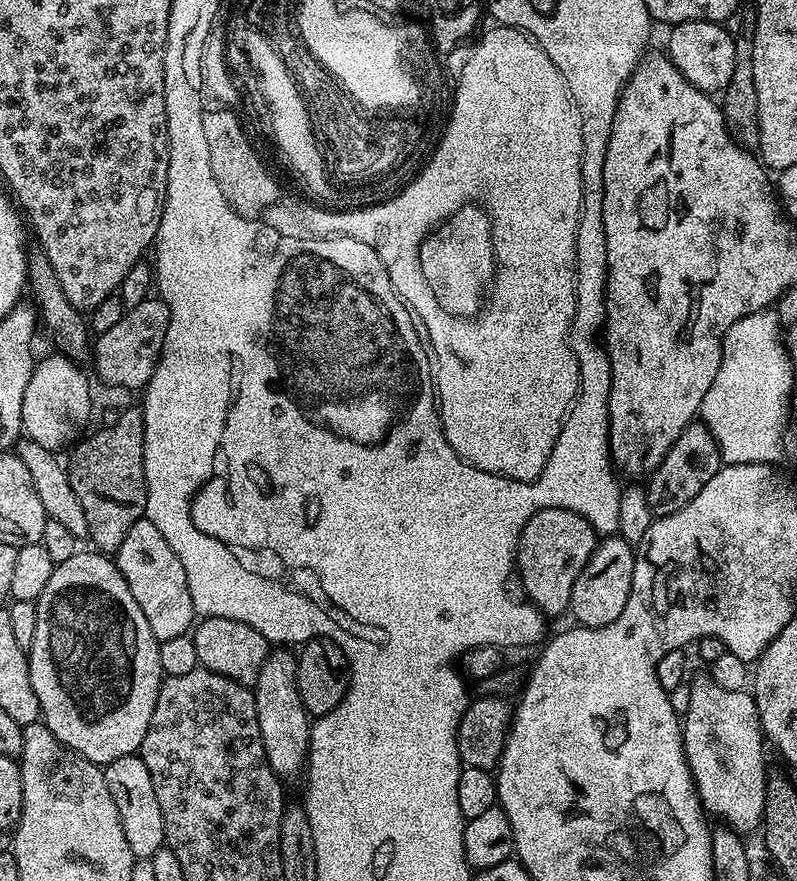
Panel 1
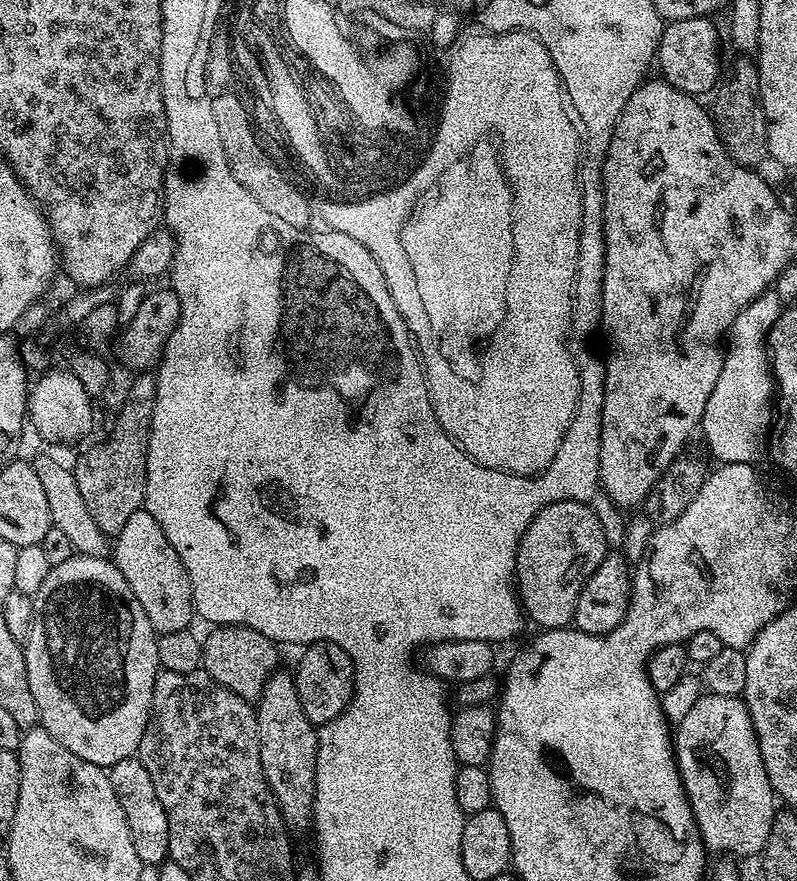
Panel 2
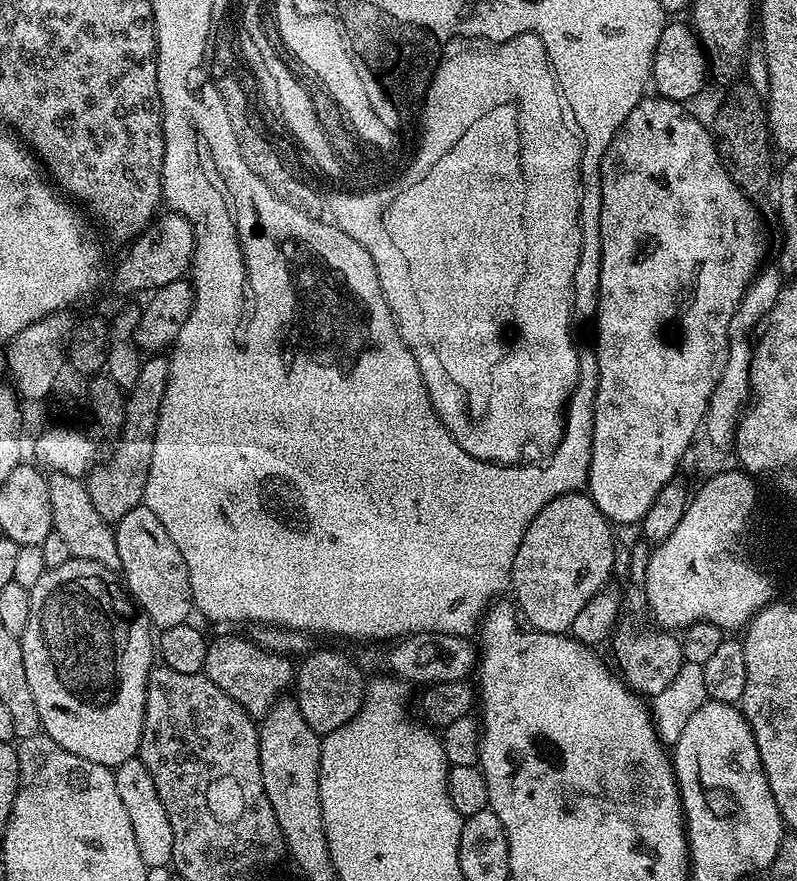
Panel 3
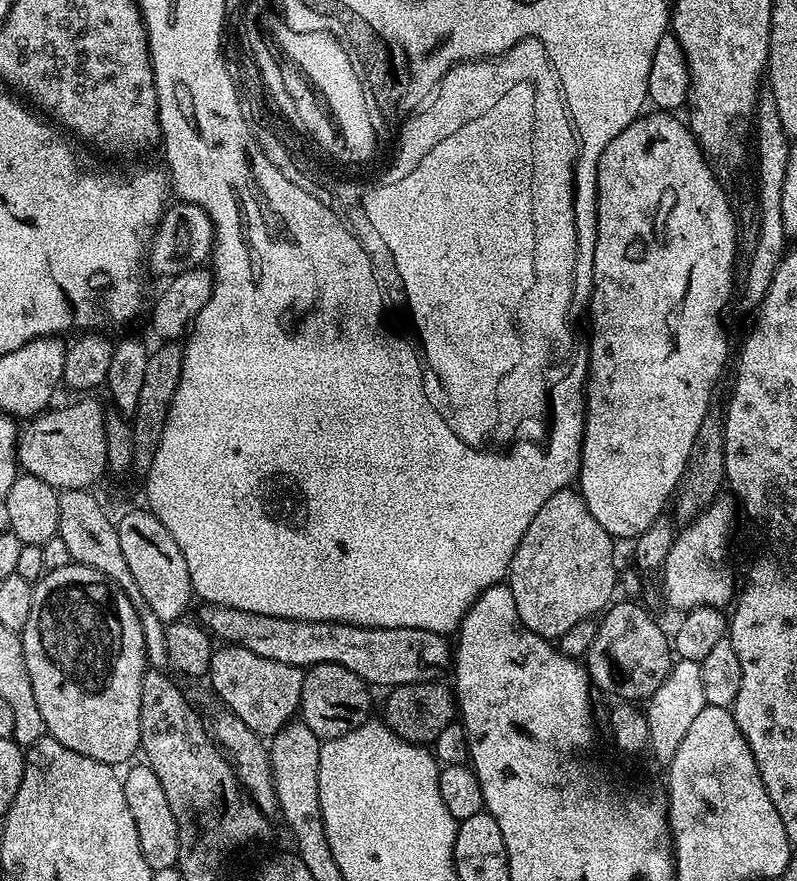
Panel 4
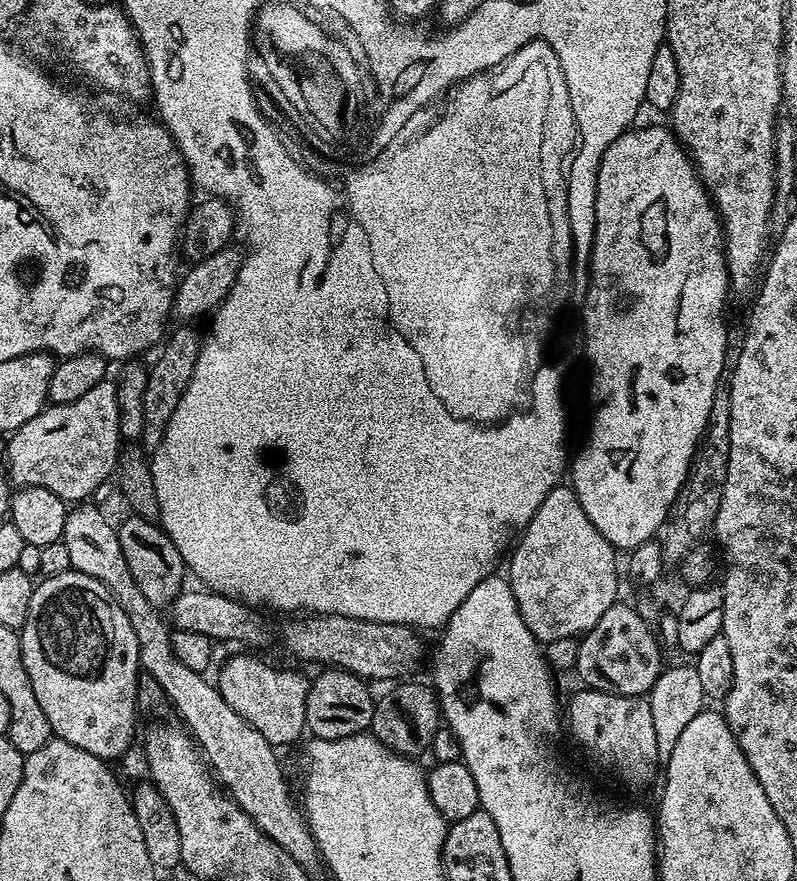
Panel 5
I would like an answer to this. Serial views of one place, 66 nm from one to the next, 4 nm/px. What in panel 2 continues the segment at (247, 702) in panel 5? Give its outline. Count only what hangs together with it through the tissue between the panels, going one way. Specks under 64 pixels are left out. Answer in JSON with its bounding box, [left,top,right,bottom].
[202,624,280,701]

